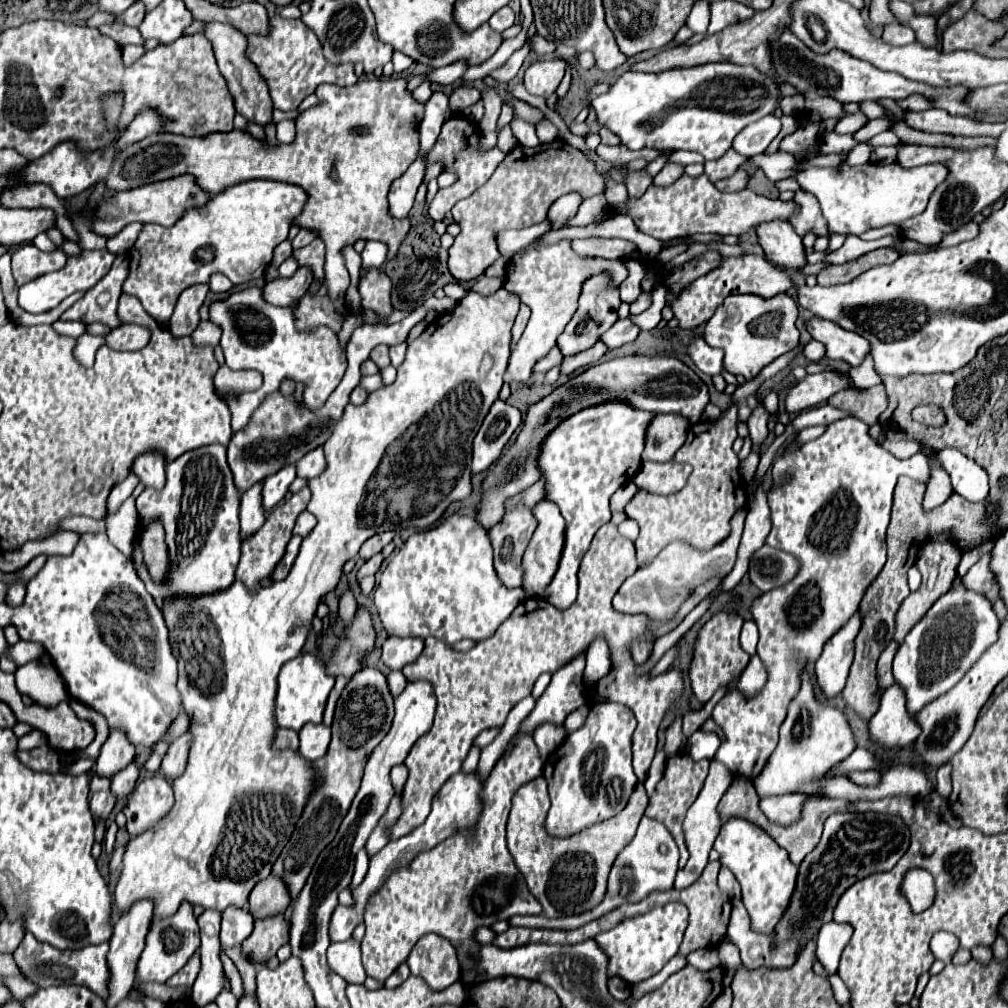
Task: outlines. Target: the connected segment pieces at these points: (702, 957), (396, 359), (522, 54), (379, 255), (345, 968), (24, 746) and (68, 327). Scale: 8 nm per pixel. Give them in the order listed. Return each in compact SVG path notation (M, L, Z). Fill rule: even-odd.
M705 948L705 950L697 950L697 952L691 952L687 956L689 964L695 966L697 970L713 970L713 968L721 968L721 962L719 962L719 956L717 956L717 950L715 948Z
M403 342L403 344L397 344L397 346L391 346L391 348L389 348L391 366L399 368L399 366L403 364L403 360L405 360L405 350L407 350L407 344L405 344L405 342Z
M527 41L521 49L515 51L515 54L511 55L511 58L509 58L501 68L493 70L489 76L491 76L493 80L497 80L499 84L507 84L507 82L513 80L515 74L519 72L519 68L521 68L521 64L523 64L529 50L529 44Z
M369 242L365 246L365 252L361 254L362 263L359 281L369 268L379 268L385 258L387 258L387 246L381 244L381 242Z
M349 938L341 944L331 944L331 950L327 952L327 960L333 972L339 974L347 984L354 983L354 976L363 976L361 966L361 950L359 942ZM357 968L357 970L355 970Z
M33 730L31 734L19 738L19 746L17 746L17 748L21 748L21 750L31 750L31 748L41 746L41 744L45 744L45 736L43 736L39 730Z
M55 322L53 328L59 332L59 334L65 334L65 336L73 336L73 338L79 338L81 334L87 332L87 326L83 322Z

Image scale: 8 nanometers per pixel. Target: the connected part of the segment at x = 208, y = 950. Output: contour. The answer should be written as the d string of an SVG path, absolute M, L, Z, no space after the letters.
M205 910L199 918L201 928L201 972L193 984L193 1004L195 1006L207 1006L217 998L217 994L225 988L225 974L223 964L219 960L219 924L221 924L221 912L217 910Z

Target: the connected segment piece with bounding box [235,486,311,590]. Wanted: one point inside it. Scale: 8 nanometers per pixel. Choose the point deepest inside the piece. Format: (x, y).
(261, 553)

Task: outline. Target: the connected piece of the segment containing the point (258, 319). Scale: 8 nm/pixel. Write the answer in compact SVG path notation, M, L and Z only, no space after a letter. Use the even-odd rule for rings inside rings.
M247 288L243 292L231 294L223 302L215 302L209 308L211 320L221 326L221 346L225 352L225 364L231 370L257 370L263 376L261 388L242 394L227 394L216 391L227 402L231 410L231 426L233 430L241 430L247 426L251 414L259 408L267 394L279 390L283 378L293 378L295 382L305 384L305 404L307 408L323 406L335 386L341 382L347 358L343 346L339 344L337 334L327 330L325 326L313 332L297 332L293 320L293 308L277 308L263 300L261 288Z

